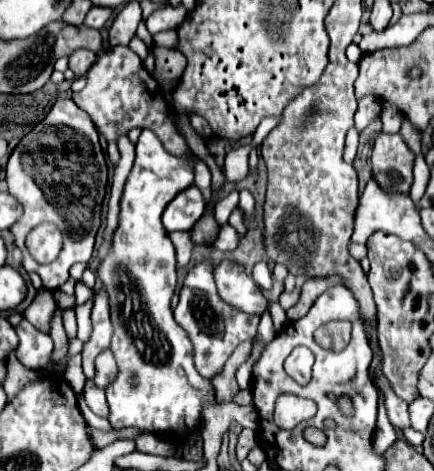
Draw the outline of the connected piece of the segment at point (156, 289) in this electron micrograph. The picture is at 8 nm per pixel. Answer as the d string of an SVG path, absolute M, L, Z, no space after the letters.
M143 129L141 135L139 135L139 141L135 145L135 165L127 177L127 183L125 183L125 191L123 191L123 197L121 197L121 217L119 217L119 227L115 231L115 237L113 237L113 245L111 245L111 253L105 255L105 259L101 261L99 265L99 277L109 293L109 299L111 299L111 321L113 321L113 327L115 327L115 333L113 333L113 339L111 339L111 351L113 351L113 357L119 365L119 375L115 377L113 383L109 383L109 387L105 389L107 393L107 403L109 403L109 421L115 429L125 429L125 427L135 427L139 431L147 431L147 433L173 433L175 427L185 427L185 433L179 435L177 431L173 433L173 437L177 437L177 441L185 441L201 423L201 415L203 415L203 409L207 405L211 405L215 401L215 389L211 385L211 379L207 377L201 377L199 371L195 369L195 363L193 363L193 349L191 349L191 339L187 337L187 333L183 333L183 327L177 325L177 321L173 319L173 309L171 309L171 295L175 291L175 247L161 223L161 213L163 209L167 207L169 201L175 199L177 193L185 191L195 179L195 161L193 159L185 159L185 157L175 157L173 153L167 153L167 149L163 147L163 143L159 141L159 137L151 131L151 129Z

